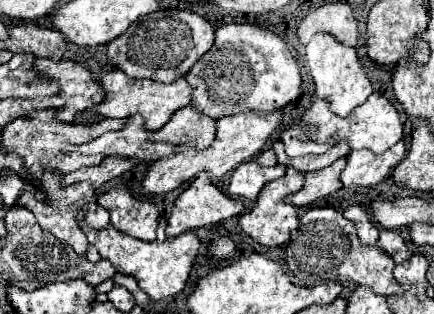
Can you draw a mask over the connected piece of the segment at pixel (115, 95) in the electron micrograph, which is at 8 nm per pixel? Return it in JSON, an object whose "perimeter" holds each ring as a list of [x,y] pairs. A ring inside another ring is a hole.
{"perimeter":[[[111,70],[105,74],[95,76],[101,88],[105,90],[105,98],[101,104],[91,108],[93,118],[129,118],[135,114],[141,114],[145,120],[145,128],[149,130],[159,130],[161,126],[167,124],[171,114],[191,102],[191,86],[187,84],[185,78],[177,78],[171,84],[161,84],[153,80],[135,80],[127,76],[121,70]]]}

